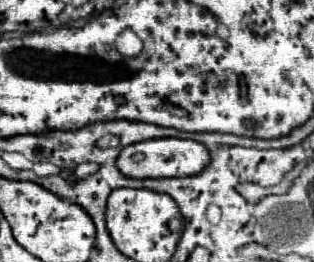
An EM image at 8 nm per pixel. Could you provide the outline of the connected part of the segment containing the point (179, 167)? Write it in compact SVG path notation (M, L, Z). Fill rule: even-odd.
M163 137L163 139L147 139L141 143L133 143L123 147L117 167L123 175L135 177L135 179L147 179L147 177L191 177L201 173L209 165L211 157L203 143L193 139L175 139L175 137ZM137 155L143 155L137 159Z

